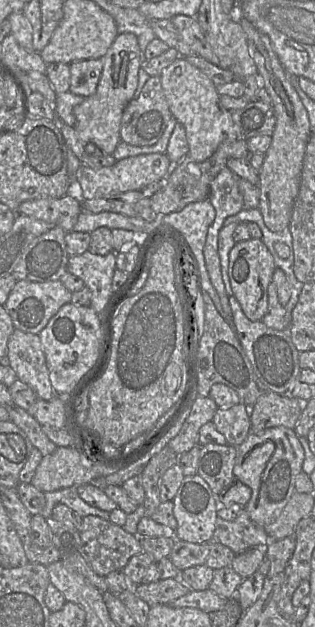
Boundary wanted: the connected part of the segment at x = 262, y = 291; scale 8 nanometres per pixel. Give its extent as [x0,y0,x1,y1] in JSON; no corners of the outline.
[228,239,276,321]

